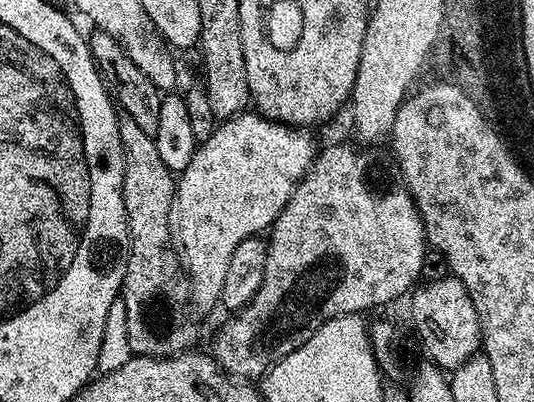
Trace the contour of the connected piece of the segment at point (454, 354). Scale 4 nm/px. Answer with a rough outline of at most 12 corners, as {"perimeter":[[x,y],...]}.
{"perimeter":[[447,275],[419,284],[410,311],[431,362],[479,354],[472,297]]}

